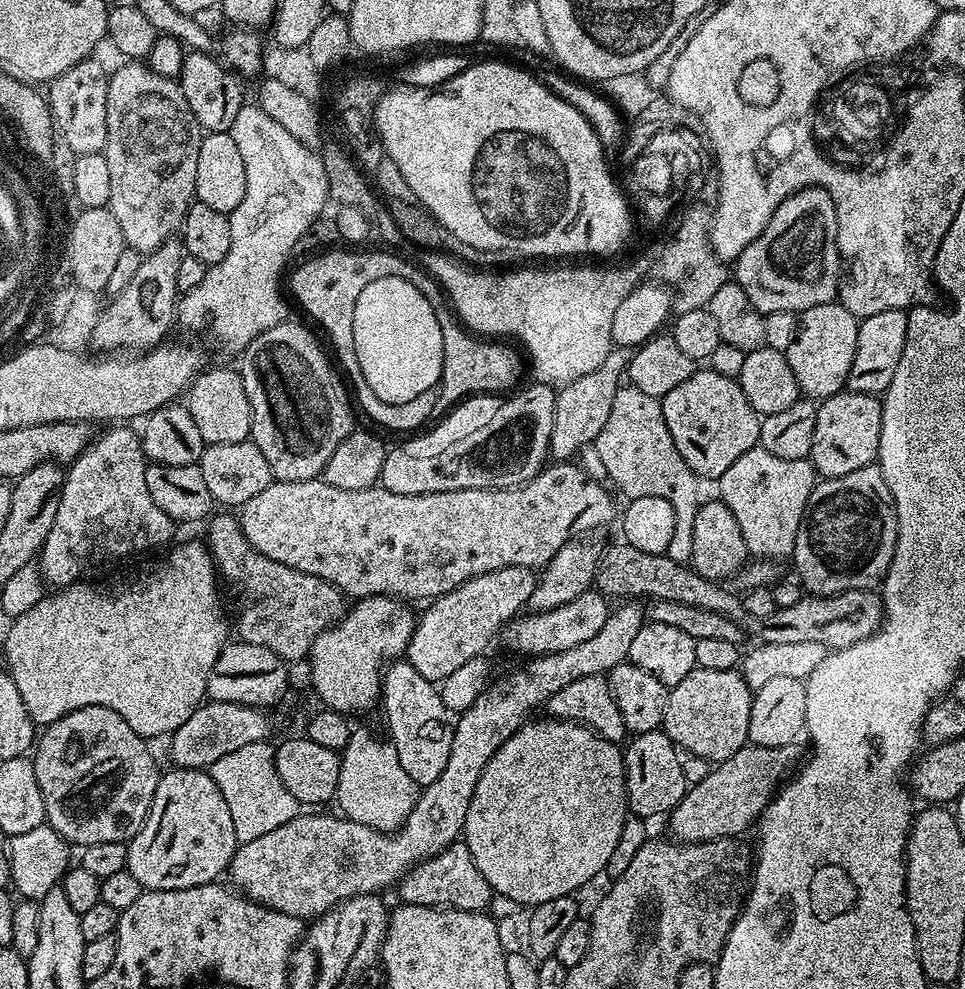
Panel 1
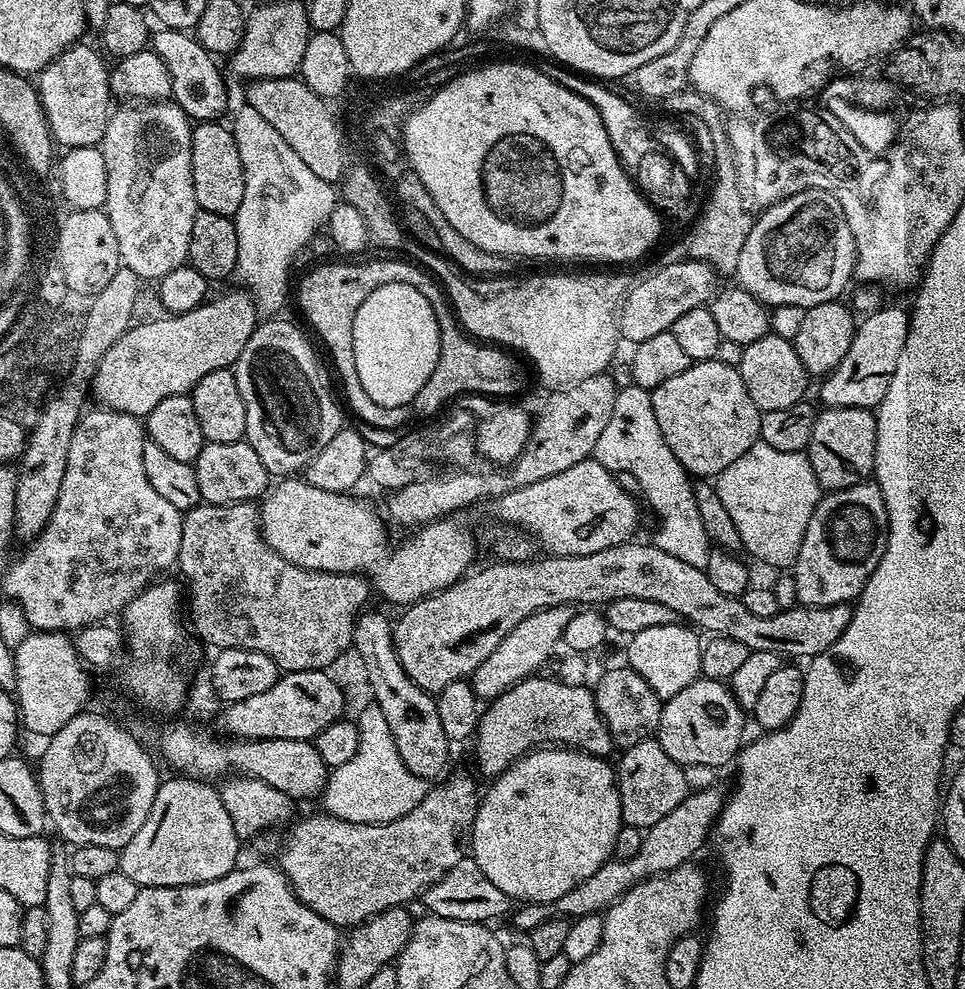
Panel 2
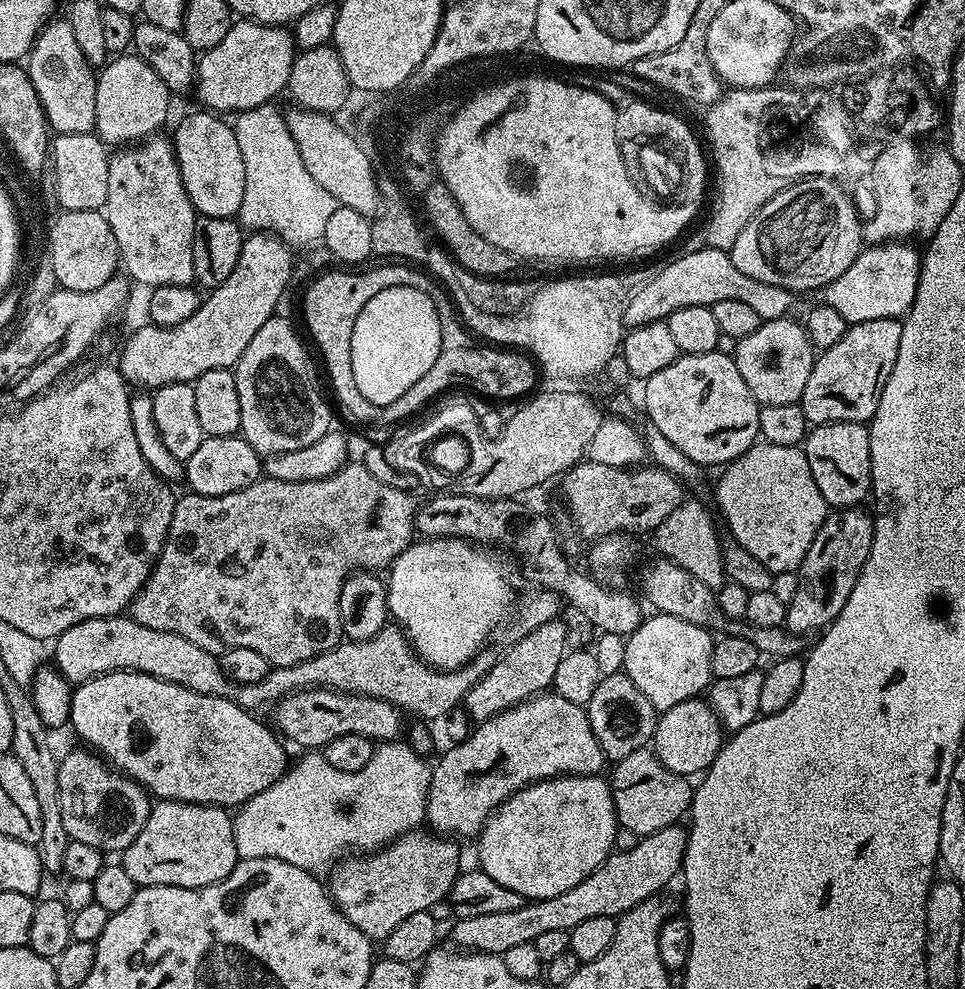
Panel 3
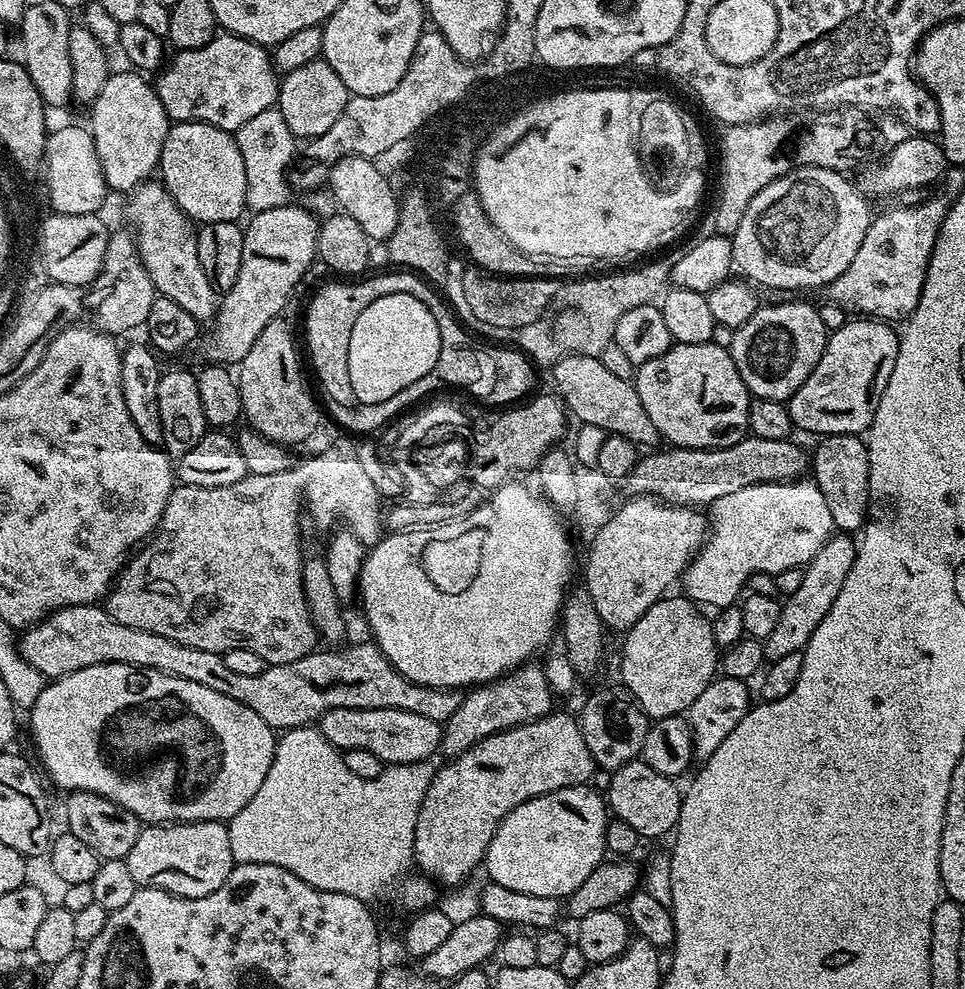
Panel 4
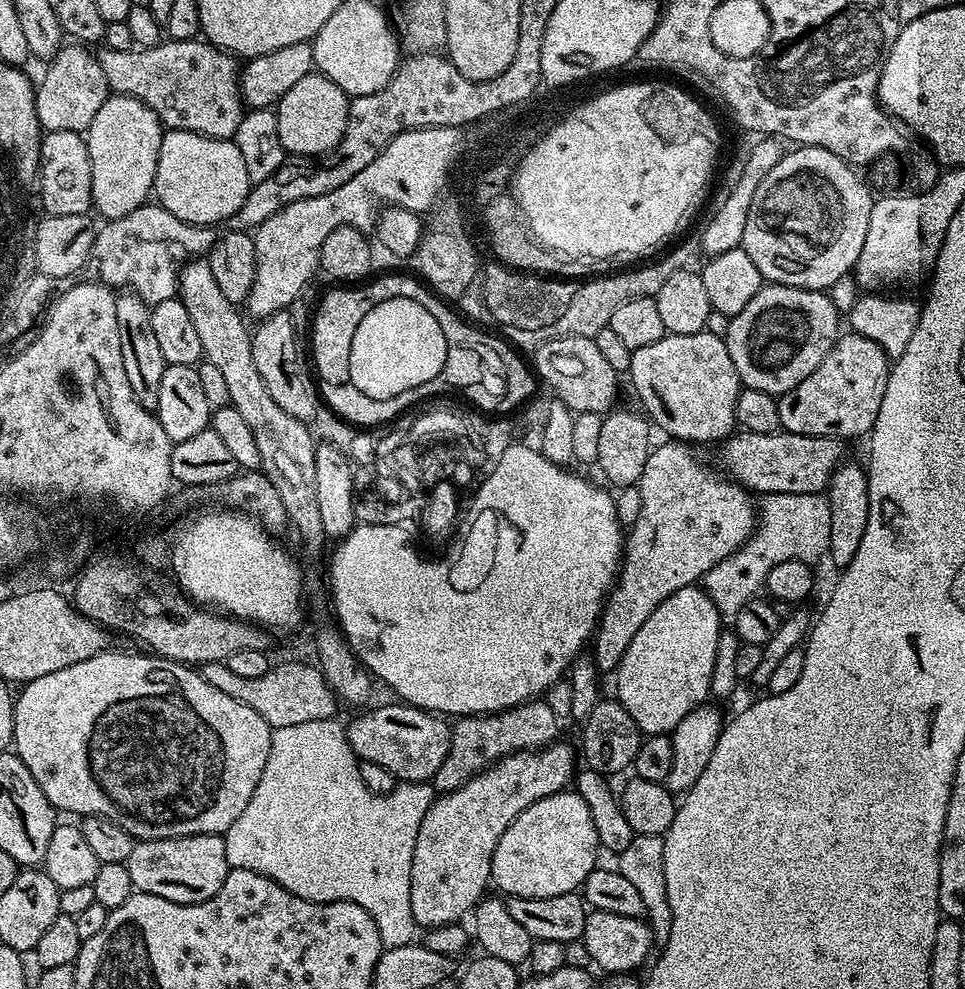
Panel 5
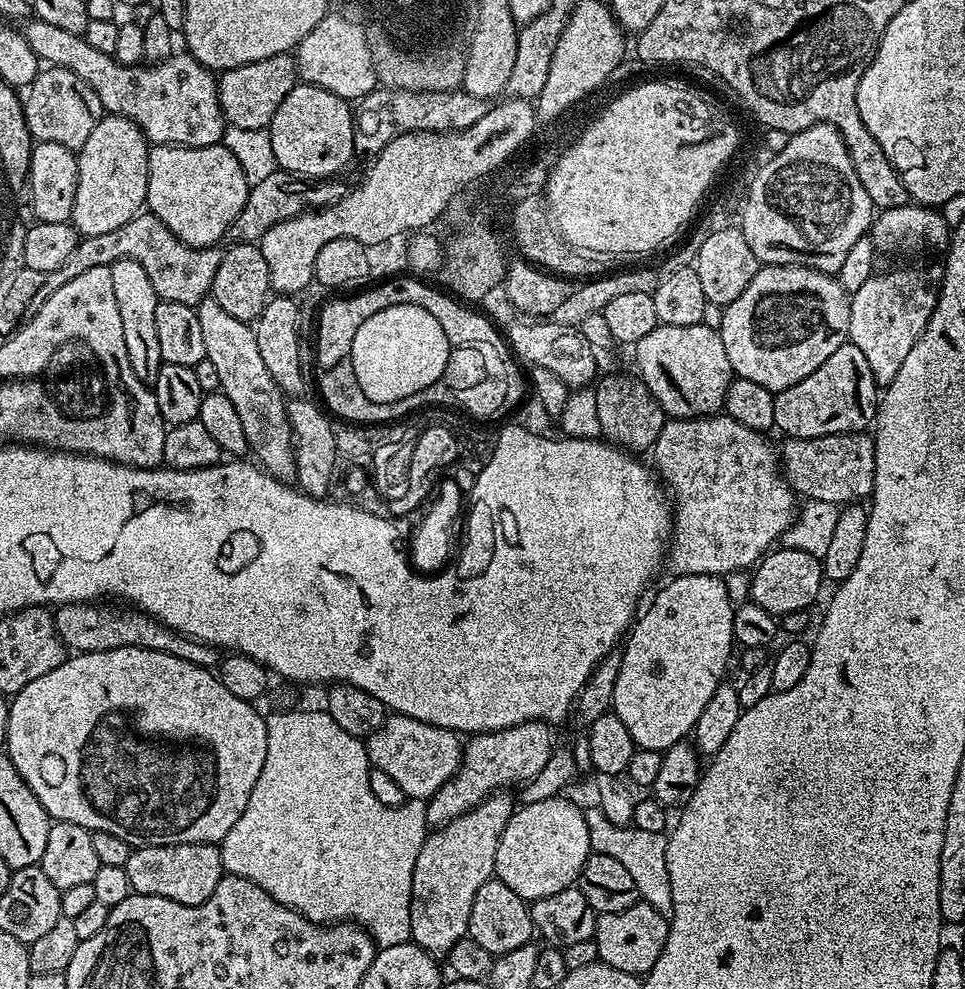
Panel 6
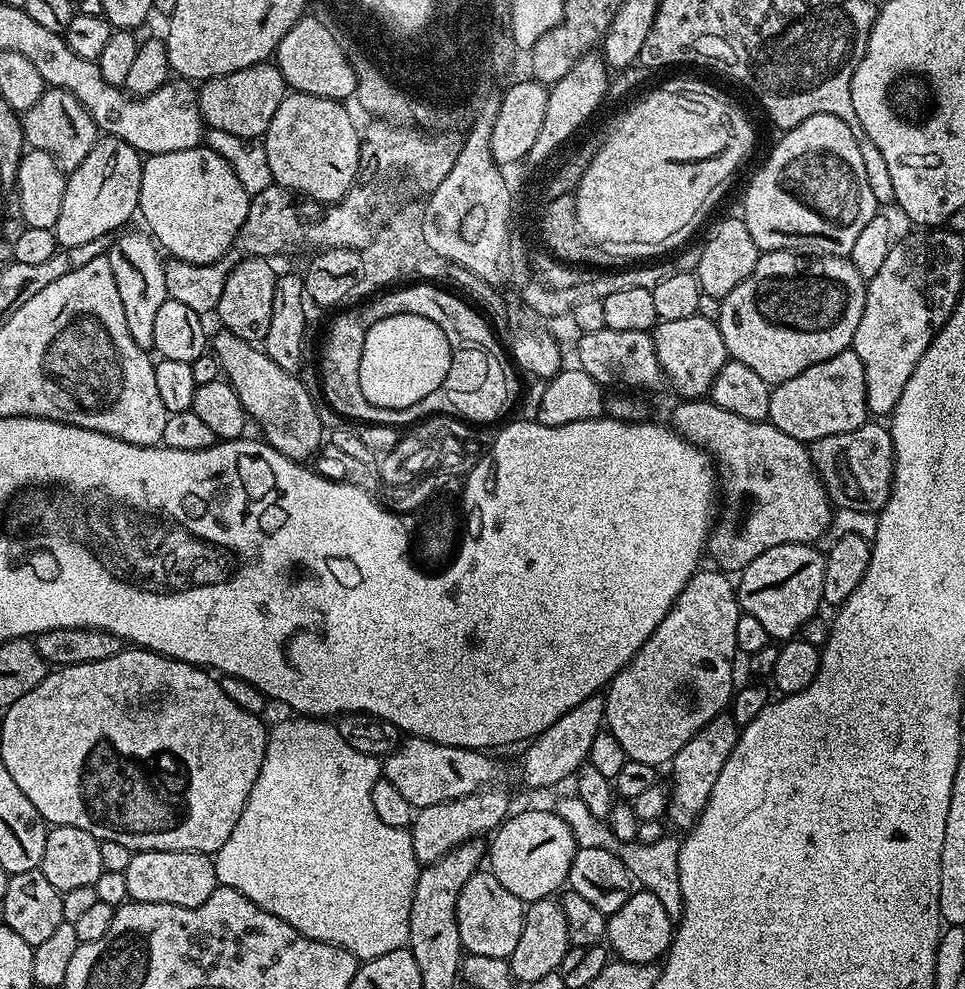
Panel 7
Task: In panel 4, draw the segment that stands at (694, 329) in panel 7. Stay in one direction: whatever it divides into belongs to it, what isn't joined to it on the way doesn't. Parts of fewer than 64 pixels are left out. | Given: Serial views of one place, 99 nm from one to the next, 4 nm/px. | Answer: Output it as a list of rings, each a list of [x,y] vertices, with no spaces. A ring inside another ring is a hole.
[[[711,342],[673,343],[666,354],[658,354],[658,358],[650,358],[650,362],[637,367],[634,385],[642,400],[643,409],[650,414],[659,435],[664,440],[668,439],[669,445],[677,448],[725,448],[734,446],[734,442],[742,442],[749,435],[748,415],[753,397],[746,382],[742,382],[742,374],[738,374],[738,366],[729,349]]]

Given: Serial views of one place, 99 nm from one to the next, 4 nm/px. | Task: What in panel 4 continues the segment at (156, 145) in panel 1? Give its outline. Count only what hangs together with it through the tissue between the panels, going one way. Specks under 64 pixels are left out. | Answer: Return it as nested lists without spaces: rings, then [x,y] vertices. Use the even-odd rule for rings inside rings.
[[[149,178],[138,187],[127,193],[128,205],[124,208],[124,216],[128,219],[135,242],[136,253],[148,271],[153,289],[159,295],[170,298],[186,310],[198,322],[211,321],[218,311],[218,293],[202,270],[202,262],[198,262],[196,249],[196,233],[193,221],[170,198],[164,185]]]

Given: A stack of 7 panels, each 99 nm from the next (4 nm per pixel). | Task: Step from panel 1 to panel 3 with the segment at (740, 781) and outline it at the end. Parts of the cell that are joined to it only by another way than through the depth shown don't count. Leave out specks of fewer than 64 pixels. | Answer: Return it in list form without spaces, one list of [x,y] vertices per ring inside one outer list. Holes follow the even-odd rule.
[[[677,822],[649,836],[641,836],[633,848],[613,851],[578,886],[545,900],[529,900],[518,910],[502,910],[498,914],[478,914],[457,919],[452,928],[451,943],[460,950],[488,952],[491,956],[503,956],[513,946],[535,944],[538,937],[550,930],[569,933],[585,918],[615,916],[619,918],[644,900],[651,900],[681,875],[684,855],[688,845],[688,830]]]

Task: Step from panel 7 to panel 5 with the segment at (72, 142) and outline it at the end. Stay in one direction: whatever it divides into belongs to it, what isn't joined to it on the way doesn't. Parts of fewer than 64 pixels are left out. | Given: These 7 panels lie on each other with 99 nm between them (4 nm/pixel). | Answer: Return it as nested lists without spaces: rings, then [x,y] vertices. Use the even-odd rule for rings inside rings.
[[[64,42],[55,56],[47,61],[48,69],[35,85],[37,118],[44,132],[70,130],[81,134],[87,133],[90,122],[94,122],[94,114],[98,114],[98,110],[102,110],[102,102],[108,100],[110,89],[106,82],[106,74],[102,74],[99,59],[88,52],[91,51],[79,42]]]

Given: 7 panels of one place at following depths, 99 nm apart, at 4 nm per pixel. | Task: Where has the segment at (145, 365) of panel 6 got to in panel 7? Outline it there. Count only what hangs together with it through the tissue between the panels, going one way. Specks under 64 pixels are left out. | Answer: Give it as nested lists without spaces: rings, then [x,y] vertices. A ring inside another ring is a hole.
[[[121,231],[109,243],[106,255],[110,262],[110,271],[114,273],[118,294],[122,297],[122,310],[126,314],[126,326],[130,330],[130,338],[134,338],[134,342],[140,348],[148,350],[152,348],[154,342],[154,317],[158,315],[162,302],[169,300],[164,274],[165,261],[160,260],[161,251],[147,231],[128,231]]]

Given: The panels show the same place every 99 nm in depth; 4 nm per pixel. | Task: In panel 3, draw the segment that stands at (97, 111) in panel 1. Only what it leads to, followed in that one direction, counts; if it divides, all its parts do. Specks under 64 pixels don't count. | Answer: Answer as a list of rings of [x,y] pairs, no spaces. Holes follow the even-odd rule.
[[[67,18],[49,19],[36,35],[26,57],[26,69],[44,107],[48,127],[56,134],[82,134],[96,127],[96,78],[93,65],[86,62]]]

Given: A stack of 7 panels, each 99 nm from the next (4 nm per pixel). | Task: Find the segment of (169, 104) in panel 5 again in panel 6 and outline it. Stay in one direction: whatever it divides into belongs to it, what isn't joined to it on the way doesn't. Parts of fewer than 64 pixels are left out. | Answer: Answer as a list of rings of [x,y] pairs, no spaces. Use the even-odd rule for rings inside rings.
[[[29,19],[22,33],[41,62],[78,74],[78,78],[98,94],[101,109],[114,116],[127,116],[143,130],[149,145],[181,144],[184,148],[201,148],[223,141],[226,121],[216,93],[217,77],[213,69],[202,66],[193,56],[173,54],[165,60],[133,66],[119,64],[115,56],[94,50],[83,36],[50,26],[50,22]]]

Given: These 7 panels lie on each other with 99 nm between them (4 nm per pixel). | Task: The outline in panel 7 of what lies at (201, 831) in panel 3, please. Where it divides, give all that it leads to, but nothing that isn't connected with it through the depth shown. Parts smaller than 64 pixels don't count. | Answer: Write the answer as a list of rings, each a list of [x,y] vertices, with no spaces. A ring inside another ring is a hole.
[[[133,852],[130,866],[123,872],[128,900],[162,902],[174,906],[202,906],[218,887],[216,862],[207,852]]]

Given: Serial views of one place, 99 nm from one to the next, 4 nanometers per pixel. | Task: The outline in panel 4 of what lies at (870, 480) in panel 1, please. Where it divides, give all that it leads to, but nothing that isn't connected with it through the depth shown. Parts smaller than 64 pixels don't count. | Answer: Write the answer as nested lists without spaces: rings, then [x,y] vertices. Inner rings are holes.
[[[833,534],[824,543],[822,550],[814,554],[814,558],[803,569],[802,586],[798,586],[798,590],[794,590],[794,594],[783,601],[774,634],[763,641],[764,654],[769,661],[786,658],[786,654],[801,651],[806,642],[810,642],[810,634],[814,634],[818,622],[826,618],[826,610],[834,606],[838,590],[842,590],[842,582],[846,582],[846,574],[850,574],[850,566],[854,566],[856,545],[857,541],[851,535]]]

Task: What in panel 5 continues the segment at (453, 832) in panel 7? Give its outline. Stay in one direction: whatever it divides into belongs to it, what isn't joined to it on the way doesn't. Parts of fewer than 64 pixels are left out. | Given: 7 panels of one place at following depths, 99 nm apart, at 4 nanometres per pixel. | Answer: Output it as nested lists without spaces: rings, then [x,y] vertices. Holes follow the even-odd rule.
[[[547,699],[527,700],[501,712],[490,712],[486,716],[462,716],[451,725],[452,737],[446,762],[432,776],[430,781],[437,793],[453,792],[482,769],[489,768],[504,756],[515,752],[527,752],[553,743],[560,732],[560,720],[547,704]]]

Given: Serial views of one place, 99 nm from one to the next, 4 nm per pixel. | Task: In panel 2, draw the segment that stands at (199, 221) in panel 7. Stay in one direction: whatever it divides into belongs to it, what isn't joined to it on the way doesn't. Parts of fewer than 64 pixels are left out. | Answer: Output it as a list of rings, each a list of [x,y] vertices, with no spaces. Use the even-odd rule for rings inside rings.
[[[200,122],[193,127],[190,166],[194,178],[194,198],[201,212],[235,217],[238,206],[242,206],[244,171],[232,129],[222,125],[220,122]]]

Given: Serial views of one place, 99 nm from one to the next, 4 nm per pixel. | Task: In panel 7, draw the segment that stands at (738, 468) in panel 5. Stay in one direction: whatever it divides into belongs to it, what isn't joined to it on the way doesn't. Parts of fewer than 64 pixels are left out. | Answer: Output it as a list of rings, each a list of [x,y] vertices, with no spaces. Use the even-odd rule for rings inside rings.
[[[866,422],[846,434],[830,434],[826,438],[811,441],[808,453],[812,465],[816,467],[818,478],[826,490],[829,500],[836,508],[866,511],[878,514],[886,506],[892,489],[892,471],[894,470],[894,446],[892,434],[880,422]]]

